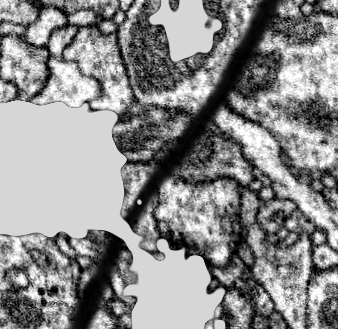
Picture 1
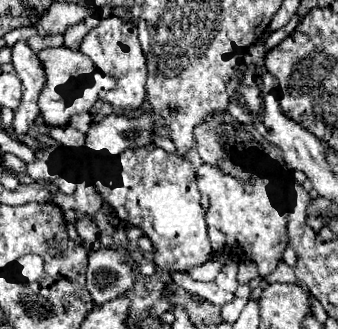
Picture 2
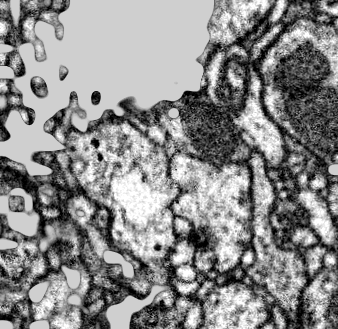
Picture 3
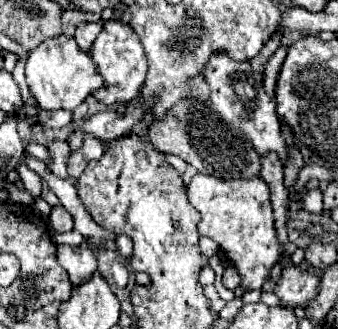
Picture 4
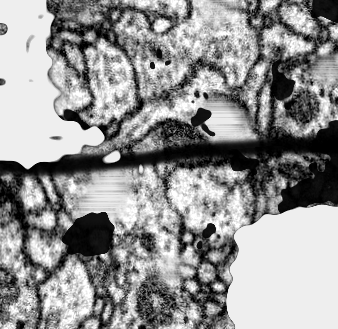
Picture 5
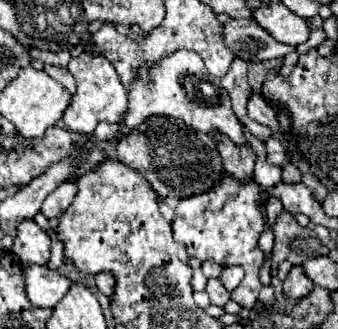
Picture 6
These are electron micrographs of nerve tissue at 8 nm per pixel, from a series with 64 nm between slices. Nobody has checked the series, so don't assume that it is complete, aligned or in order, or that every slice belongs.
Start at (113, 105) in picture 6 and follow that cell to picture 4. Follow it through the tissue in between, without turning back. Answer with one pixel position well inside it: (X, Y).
(120, 57)

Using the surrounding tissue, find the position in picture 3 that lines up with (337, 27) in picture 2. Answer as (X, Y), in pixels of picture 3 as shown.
(327, 34)

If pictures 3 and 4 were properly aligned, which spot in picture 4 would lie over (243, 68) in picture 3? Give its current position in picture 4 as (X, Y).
(254, 86)

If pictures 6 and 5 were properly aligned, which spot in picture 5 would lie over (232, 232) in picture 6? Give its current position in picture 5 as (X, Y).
(227, 207)

